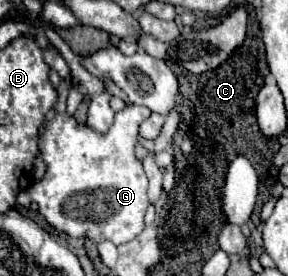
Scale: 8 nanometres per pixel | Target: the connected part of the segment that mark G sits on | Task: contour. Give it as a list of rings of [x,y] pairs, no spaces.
[[[127,106],[115,114],[115,122],[105,136],[77,124],[73,116],[57,114],[39,140],[47,172],[31,190],[18,194],[16,207],[29,208],[30,202],[37,202],[45,220],[73,238],[85,236],[95,242],[111,240],[115,244],[131,242],[145,228],[143,216],[149,204],[147,176],[135,158],[137,128],[149,114],[145,106]]]

